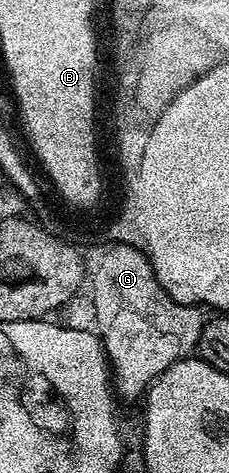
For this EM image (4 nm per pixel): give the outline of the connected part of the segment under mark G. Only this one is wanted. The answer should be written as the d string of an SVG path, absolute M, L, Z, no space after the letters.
M125 243L109 246L104 256L96 263L96 272L91 272L92 307L105 320L112 319L122 310L138 313L148 318L163 333L172 333L183 342L199 344L200 334L204 328L205 316L200 316L201 308L191 303L179 303L162 289L158 277L154 277L154 269L150 261L136 247Z

